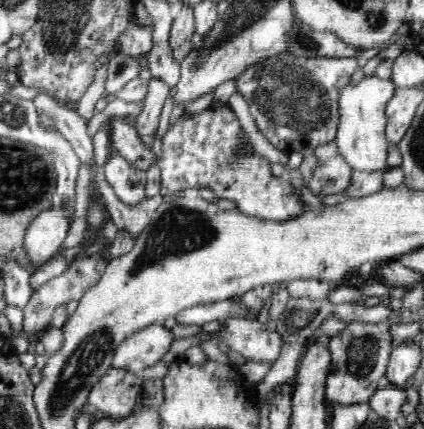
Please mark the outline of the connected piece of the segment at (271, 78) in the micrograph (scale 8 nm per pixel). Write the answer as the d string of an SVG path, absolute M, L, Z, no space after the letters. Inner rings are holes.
M282 53L245 69L235 79L237 93L242 94L248 102L250 113L255 119L256 125L265 138L277 150L285 151L287 154L293 151L302 150L306 146L319 147L325 144L325 139L336 141L339 124L339 107L337 90L343 84L347 84L349 78L357 73L355 60L345 60L329 57L295 57L291 53Z

